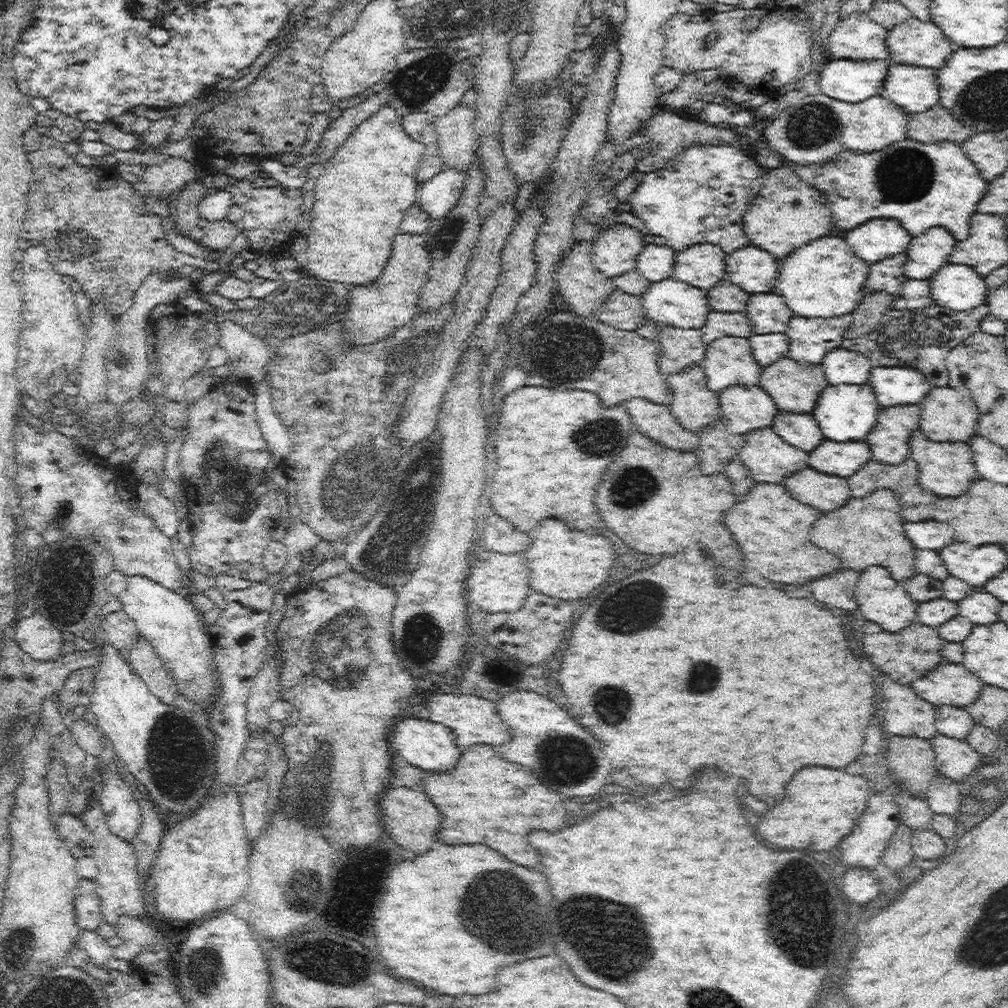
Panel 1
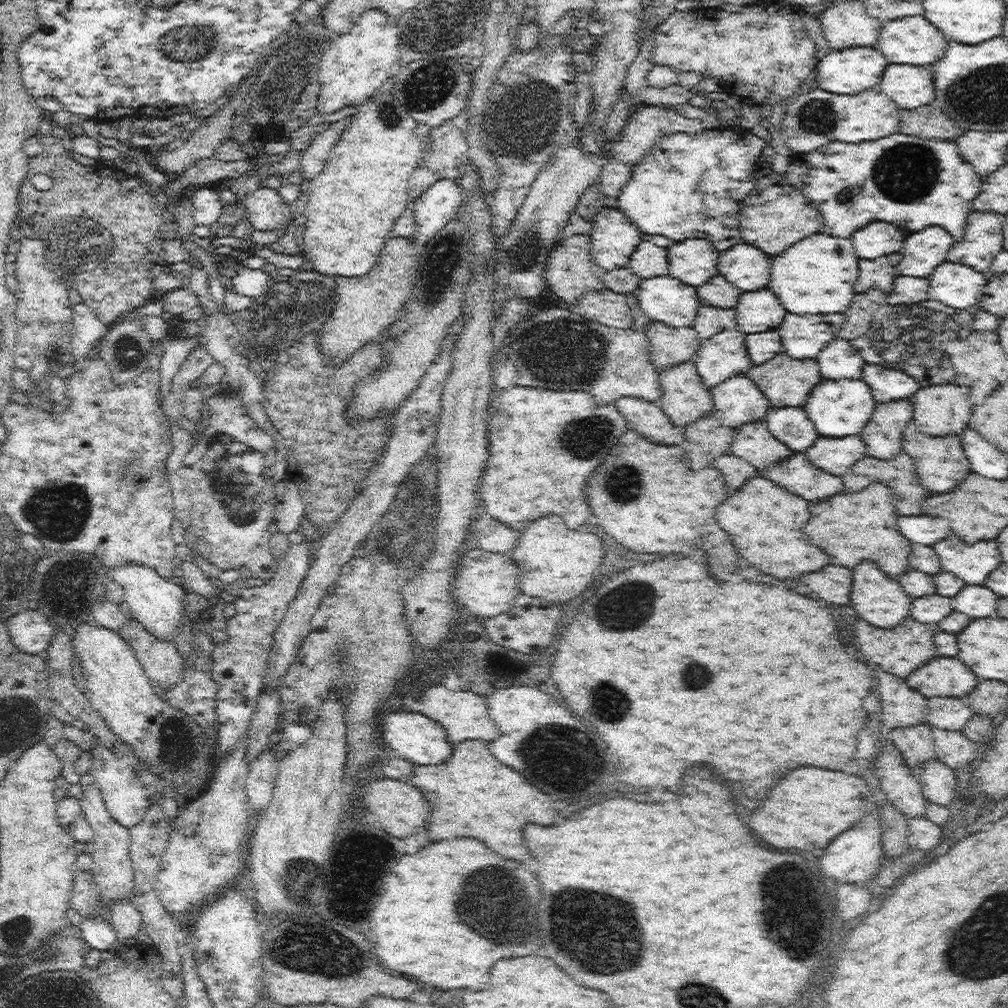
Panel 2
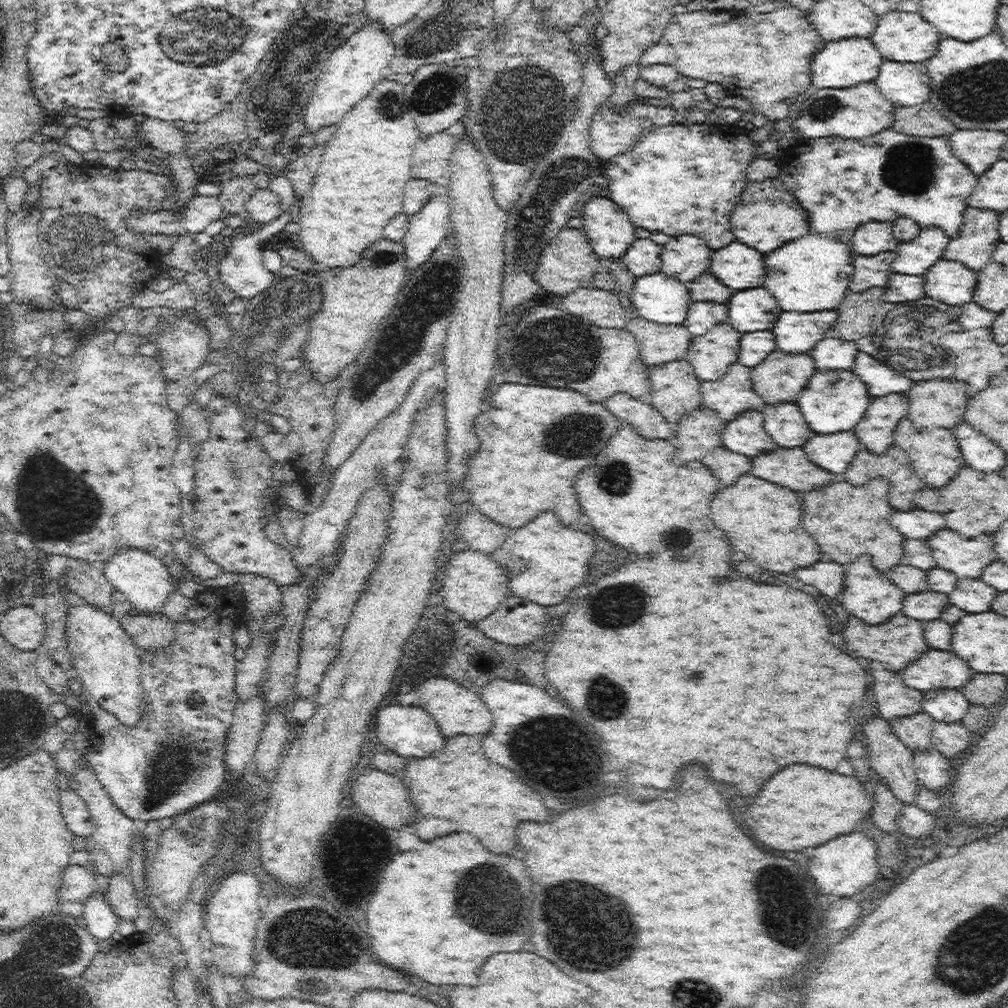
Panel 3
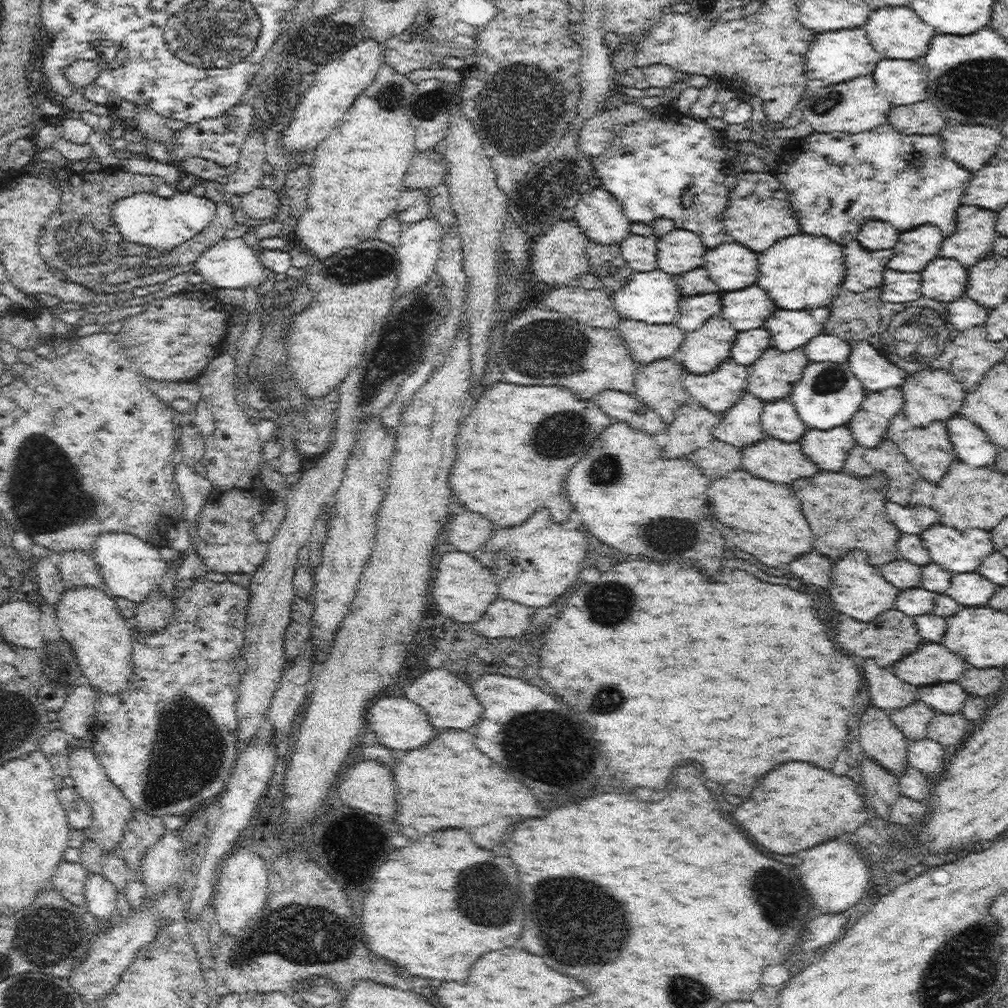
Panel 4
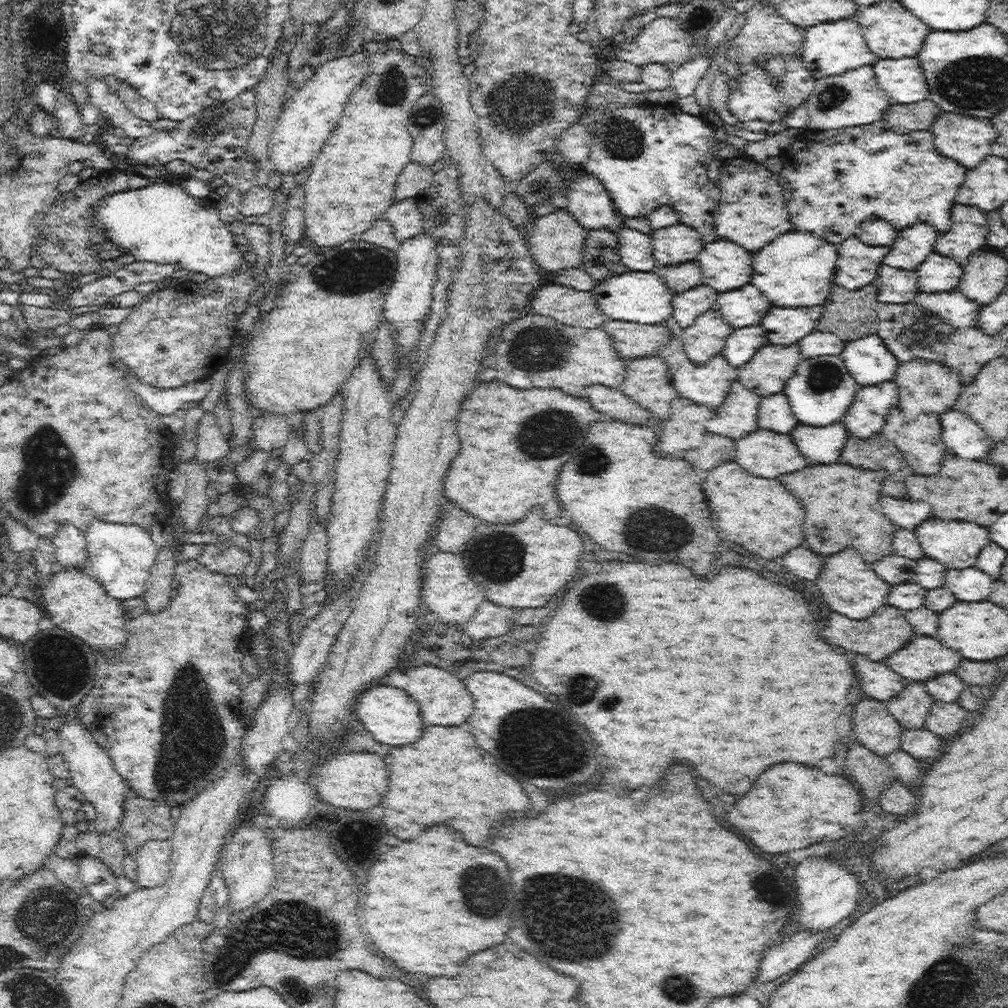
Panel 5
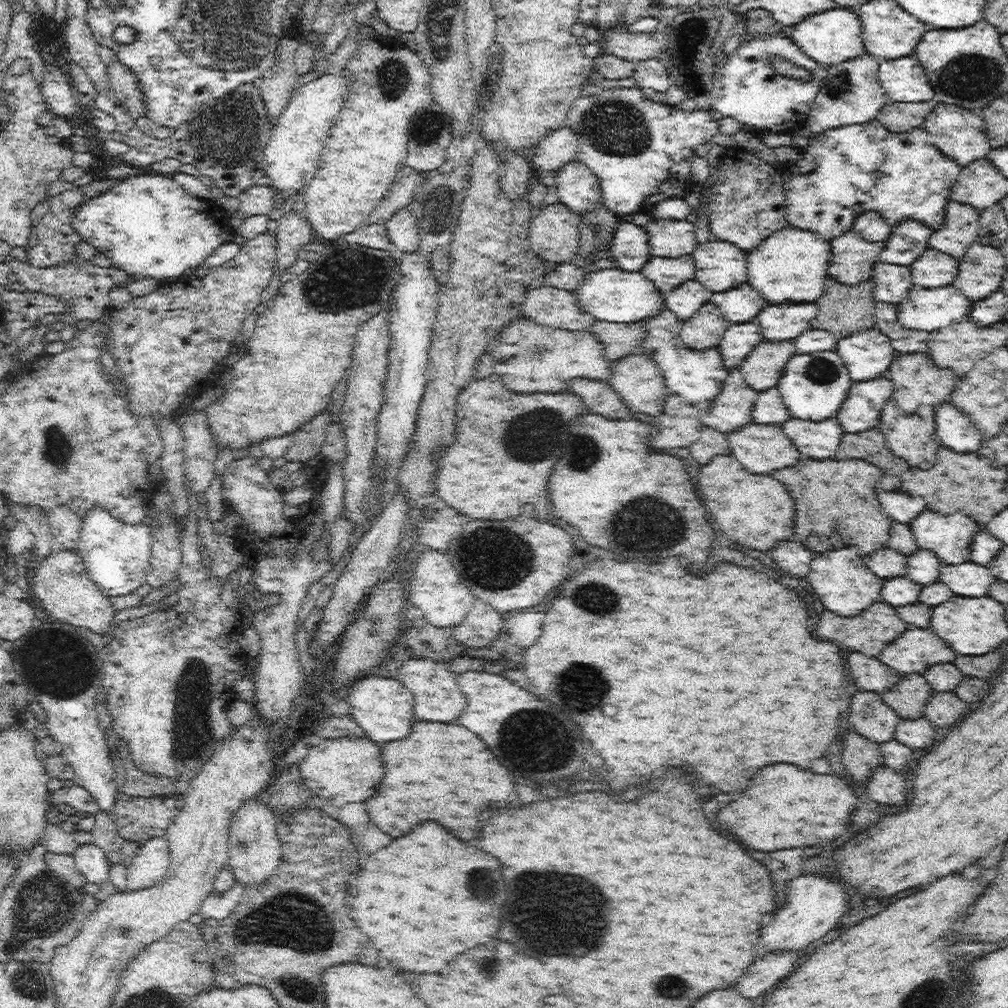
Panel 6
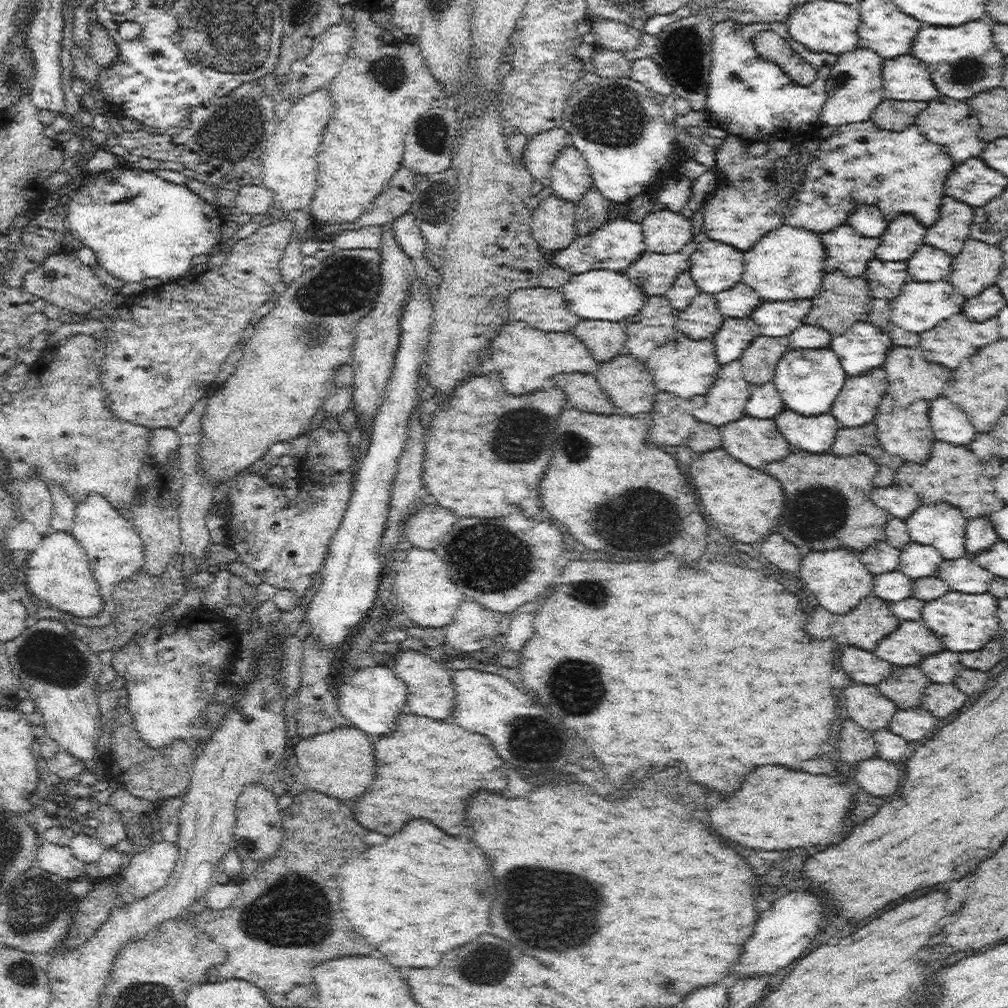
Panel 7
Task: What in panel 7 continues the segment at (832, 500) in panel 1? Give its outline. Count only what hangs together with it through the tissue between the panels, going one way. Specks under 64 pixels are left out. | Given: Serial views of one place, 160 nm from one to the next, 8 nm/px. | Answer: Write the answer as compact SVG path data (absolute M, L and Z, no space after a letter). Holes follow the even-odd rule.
M747 415L730 425L721 426L719 429L723 442L722 448L728 450L737 460L756 470L764 468L767 464L780 462L794 452L788 439L778 428L775 419L760 419Z

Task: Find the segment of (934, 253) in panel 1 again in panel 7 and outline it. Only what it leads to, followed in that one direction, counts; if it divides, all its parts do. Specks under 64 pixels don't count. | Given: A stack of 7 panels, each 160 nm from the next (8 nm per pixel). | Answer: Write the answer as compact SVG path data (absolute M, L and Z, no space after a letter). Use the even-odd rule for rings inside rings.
M900 216L890 222L882 243L875 252L876 259L888 262L910 260L924 244L926 228L912 216Z

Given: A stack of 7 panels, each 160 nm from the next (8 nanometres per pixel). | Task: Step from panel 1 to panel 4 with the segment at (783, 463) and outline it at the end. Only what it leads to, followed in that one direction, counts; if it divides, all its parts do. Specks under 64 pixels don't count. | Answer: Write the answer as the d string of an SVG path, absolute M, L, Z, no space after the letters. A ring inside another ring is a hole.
M744 393L714 429L715 438L742 450L763 441L768 437L761 425L764 403L757 396Z

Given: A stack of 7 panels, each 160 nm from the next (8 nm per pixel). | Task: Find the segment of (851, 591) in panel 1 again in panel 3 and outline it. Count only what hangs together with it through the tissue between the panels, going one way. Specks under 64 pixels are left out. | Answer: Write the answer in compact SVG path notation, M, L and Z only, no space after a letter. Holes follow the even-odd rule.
M818 562L810 568L802 568L796 572L796 576L814 588L818 588L822 594L828 596L840 596L844 590L844 578L846 578L846 566L836 562Z

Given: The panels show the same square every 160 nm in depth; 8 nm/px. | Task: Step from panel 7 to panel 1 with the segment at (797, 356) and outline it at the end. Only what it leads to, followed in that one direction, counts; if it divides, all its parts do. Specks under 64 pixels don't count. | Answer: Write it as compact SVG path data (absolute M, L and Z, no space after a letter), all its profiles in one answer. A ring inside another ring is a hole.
M829 384L820 396L819 403L812 414L818 420L826 439L836 442L856 442L864 441L867 434L870 434L870 430L876 426L878 416L883 409L870 384L838 386Z

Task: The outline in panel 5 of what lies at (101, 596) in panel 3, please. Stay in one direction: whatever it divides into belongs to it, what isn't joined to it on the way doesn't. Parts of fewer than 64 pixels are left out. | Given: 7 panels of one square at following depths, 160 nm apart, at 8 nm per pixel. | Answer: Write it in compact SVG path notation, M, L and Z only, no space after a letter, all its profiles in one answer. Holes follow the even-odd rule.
M64 525L60 527L53 541L58 569L85 571L85 564L88 560L85 533L72 525Z

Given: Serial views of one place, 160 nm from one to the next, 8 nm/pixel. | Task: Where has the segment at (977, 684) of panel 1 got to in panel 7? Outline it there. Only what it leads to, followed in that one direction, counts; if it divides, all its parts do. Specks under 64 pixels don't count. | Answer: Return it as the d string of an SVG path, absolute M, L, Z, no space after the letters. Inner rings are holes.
M918 619L916 622L902 622L894 634L876 645L874 653L892 666L916 667L924 659L944 651L947 649L940 638Z

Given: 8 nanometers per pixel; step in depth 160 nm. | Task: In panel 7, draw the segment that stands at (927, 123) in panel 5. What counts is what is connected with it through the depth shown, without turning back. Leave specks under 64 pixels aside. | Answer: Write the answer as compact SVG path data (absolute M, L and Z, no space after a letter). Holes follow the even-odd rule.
M883 99L871 119L882 129L903 131L915 124L916 117L928 108L928 101Z

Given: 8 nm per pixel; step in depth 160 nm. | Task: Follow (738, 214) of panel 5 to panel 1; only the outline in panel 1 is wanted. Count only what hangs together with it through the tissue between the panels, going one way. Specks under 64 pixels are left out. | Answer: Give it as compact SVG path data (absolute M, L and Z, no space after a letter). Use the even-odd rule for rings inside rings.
M793 167L775 168L766 172L764 190L757 194L756 200L743 216L743 230L751 243L762 250L772 252L774 256L788 256L804 244L832 236L837 228L832 207L824 192L804 182Z

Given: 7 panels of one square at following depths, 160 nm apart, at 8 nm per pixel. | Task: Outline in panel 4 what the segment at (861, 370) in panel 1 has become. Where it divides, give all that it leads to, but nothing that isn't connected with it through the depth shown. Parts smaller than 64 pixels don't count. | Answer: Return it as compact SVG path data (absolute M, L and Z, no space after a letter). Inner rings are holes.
M827 333L815 336L804 347L812 363L848 361L853 349L853 346L845 340Z

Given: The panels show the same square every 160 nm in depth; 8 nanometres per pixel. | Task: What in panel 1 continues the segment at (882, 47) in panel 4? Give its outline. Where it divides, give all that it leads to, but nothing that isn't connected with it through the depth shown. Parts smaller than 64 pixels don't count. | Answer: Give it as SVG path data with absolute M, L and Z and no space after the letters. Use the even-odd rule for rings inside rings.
M912 16L891 28L887 38L890 62L916 65L940 70L956 50L955 44L943 33L943 30L932 20L922 22Z

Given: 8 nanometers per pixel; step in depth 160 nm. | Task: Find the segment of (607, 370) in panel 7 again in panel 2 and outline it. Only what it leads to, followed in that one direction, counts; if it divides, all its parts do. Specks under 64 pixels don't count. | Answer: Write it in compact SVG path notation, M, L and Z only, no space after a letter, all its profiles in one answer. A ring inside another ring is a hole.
M694 360L659 373L664 389L661 409L679 427L715 412L712 391L704 384Z

